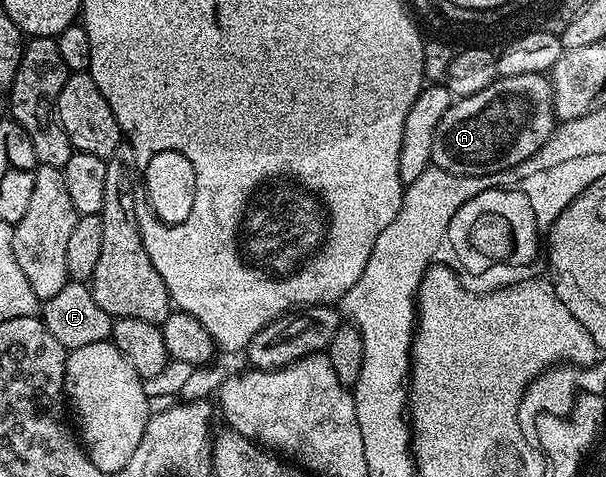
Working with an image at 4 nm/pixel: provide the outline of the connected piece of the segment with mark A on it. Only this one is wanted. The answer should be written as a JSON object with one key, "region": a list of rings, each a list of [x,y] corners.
{"region":[[[548,74],[497,77],[482,92],[469,98],[457,98],[434,132],[432,165],[451,174],[469,174],[477,178],[500,174],[532,159],[556,131],[558,119]]]}

